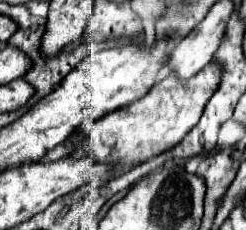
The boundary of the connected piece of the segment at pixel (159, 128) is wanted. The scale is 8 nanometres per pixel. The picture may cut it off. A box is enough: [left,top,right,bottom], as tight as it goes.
[70,65,218,175]

